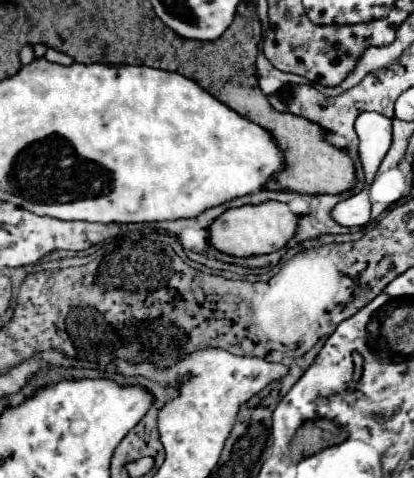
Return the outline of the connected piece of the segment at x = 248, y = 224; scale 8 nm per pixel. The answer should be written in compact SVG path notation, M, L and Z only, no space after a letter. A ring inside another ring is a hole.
M265 201L259 205L243 205L235 209L227 209L221 213L211 225L209 225L209 245L235 255L235 257L251 257L251 255L263 255L273 253L293 237L297 229L297 215L287 207L287 203L279 201Z

